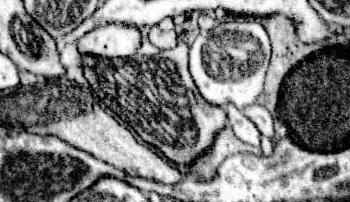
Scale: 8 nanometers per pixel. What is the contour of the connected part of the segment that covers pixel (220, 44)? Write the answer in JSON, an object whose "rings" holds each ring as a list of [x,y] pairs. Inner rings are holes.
{"rings":[[[227,16],[209,34],[199,34],[189,48],[189,70],[201,96],[213,106],[233,104],[243,110],[251,106],[263,92],[265,70],[269,64],[271,46],[259,18]]]}

